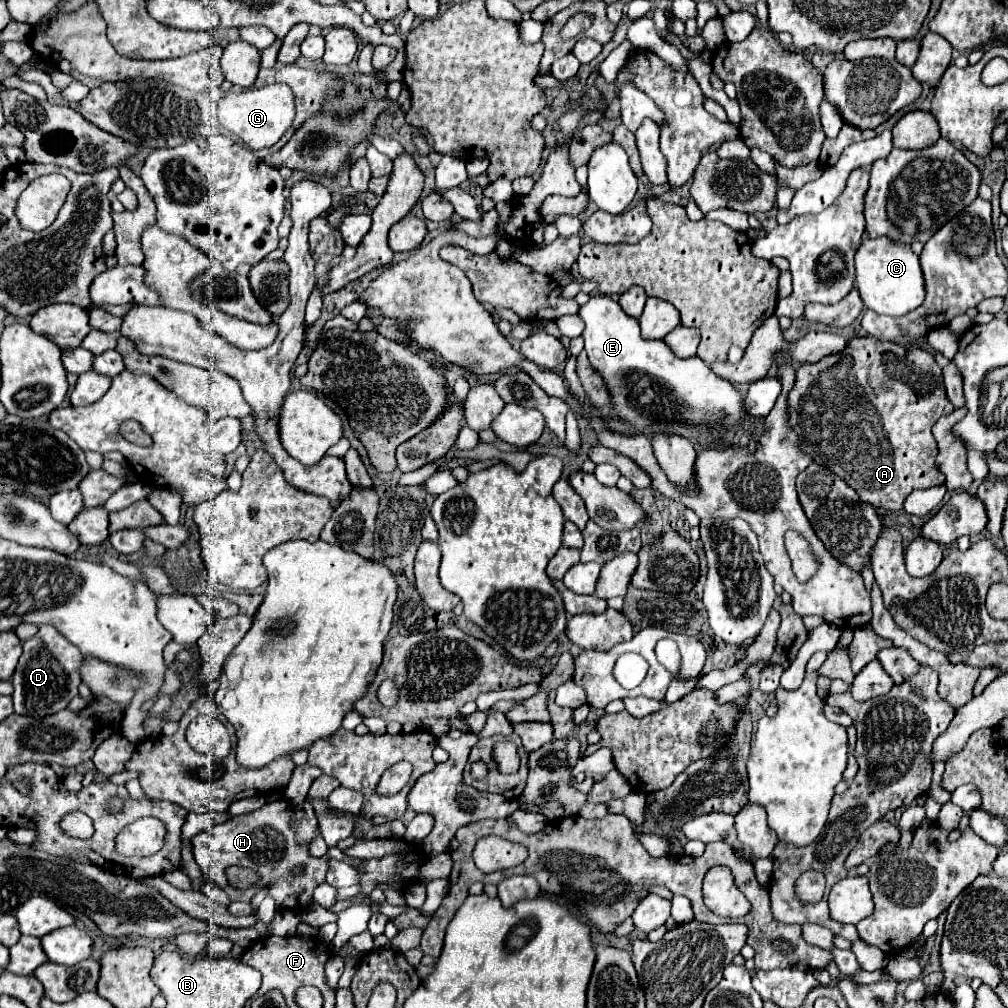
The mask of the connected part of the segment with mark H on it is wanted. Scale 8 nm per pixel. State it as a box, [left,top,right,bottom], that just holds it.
[192,800,330,912]

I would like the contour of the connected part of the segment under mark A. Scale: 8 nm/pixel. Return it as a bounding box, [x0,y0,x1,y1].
[788,336,954,510]

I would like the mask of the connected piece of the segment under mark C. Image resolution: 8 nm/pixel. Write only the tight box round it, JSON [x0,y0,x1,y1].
[856,236,924,316]

